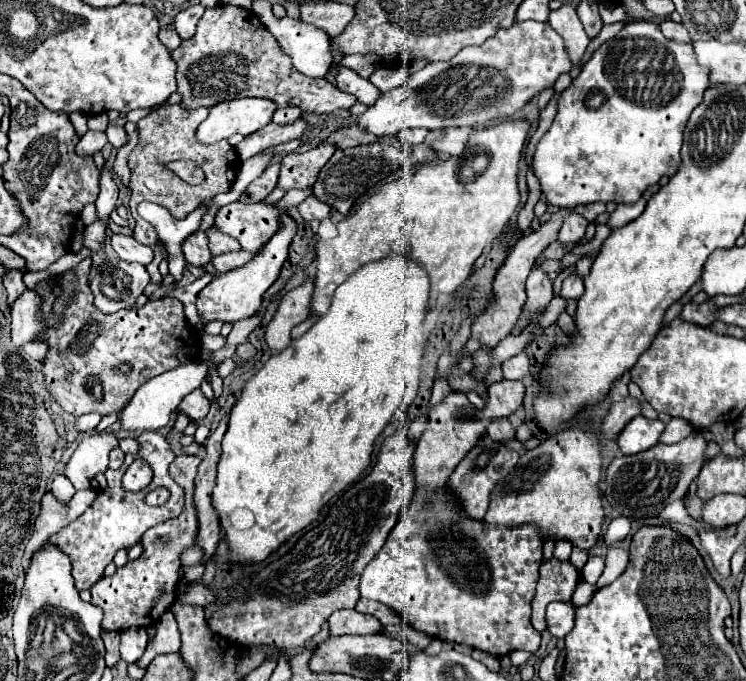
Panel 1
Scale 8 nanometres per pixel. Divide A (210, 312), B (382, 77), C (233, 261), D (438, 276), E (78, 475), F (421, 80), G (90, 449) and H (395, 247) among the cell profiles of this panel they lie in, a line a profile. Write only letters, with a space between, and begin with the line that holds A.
A
B
C
D H
E G
F

